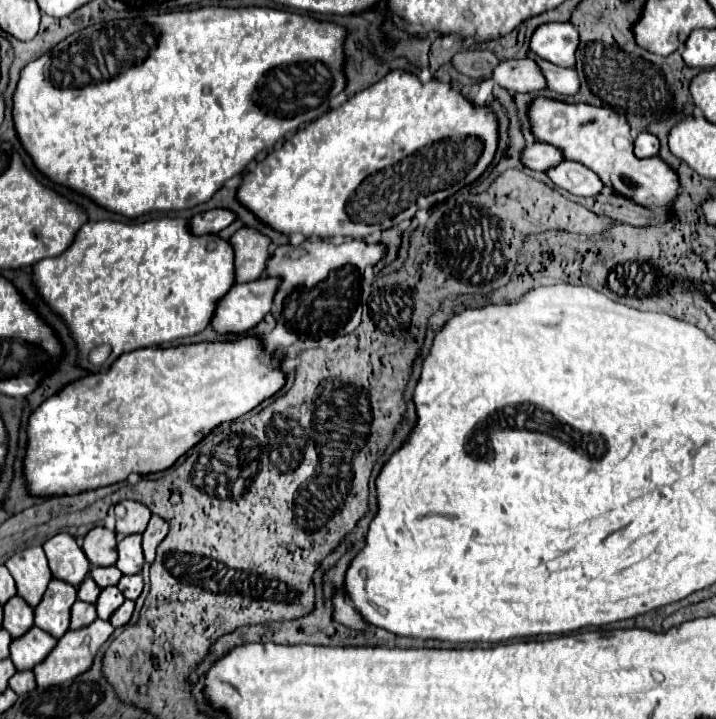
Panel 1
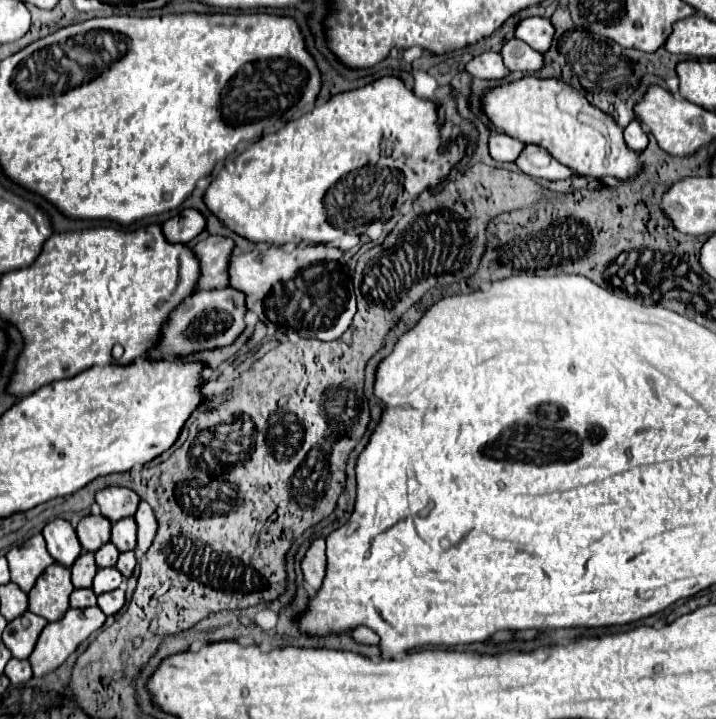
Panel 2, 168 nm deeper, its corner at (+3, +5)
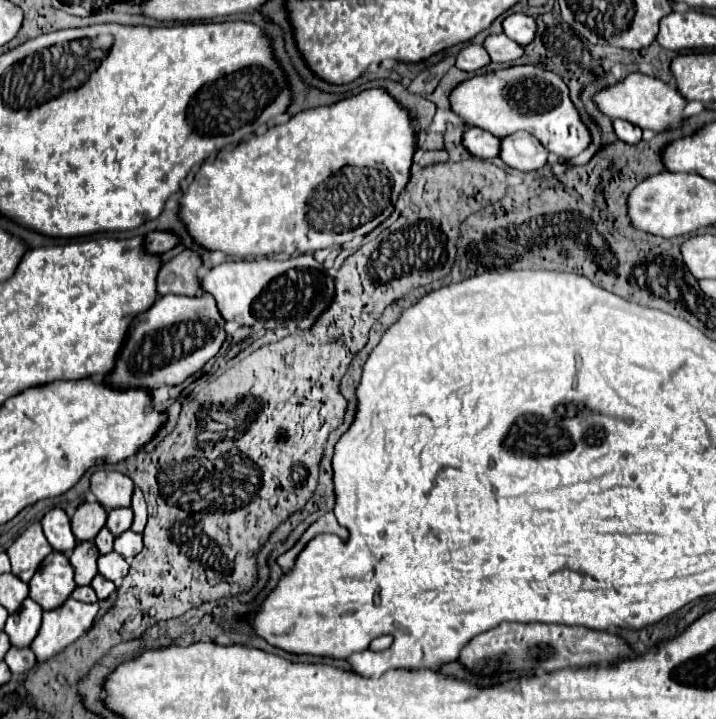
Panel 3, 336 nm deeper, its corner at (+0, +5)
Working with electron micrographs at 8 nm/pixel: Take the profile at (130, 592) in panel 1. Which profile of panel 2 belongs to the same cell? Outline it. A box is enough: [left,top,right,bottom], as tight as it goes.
[116,551,136,579]

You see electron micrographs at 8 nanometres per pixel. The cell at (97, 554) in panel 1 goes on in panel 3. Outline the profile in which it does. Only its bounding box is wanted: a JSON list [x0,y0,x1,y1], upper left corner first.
[71,501,107,541]

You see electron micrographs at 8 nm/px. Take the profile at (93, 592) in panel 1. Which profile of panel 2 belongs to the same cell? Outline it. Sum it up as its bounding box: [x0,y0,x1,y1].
[70,553,98,589]

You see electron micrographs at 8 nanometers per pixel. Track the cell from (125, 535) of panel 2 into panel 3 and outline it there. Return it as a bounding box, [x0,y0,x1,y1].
[105,507,133,537]

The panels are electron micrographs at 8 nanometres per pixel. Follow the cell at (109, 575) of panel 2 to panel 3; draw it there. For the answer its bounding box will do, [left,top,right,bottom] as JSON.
[97,551,129,581]

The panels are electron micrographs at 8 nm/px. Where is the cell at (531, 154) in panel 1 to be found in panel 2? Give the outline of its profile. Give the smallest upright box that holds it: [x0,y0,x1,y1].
[490,135,526,163]

